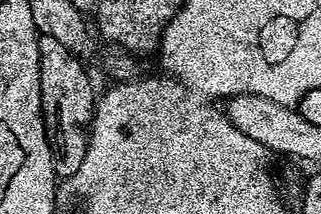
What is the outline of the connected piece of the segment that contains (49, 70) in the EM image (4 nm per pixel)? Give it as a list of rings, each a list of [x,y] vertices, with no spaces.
[[[38,34],[37,44],[39,45],[39,73],[41,74],[41,110],[45,117],[45,136],[49,142],[49,147],[53,150],[53,168],[57,174],[58,180],[72,180],[79,173],[79,165],[83,165],[85,160],[81,151],[81,134],[87,130],[87,123],[81,119],[76,119],[69,112],[69,107],[73,107],[85,95],[85,90],[89,87],[89,75],[85,72],[82,60],[76,57],[72,51],[67,49],[67,45],[59,45],[59,41],[55,41],[55,37],[47,37]]]

